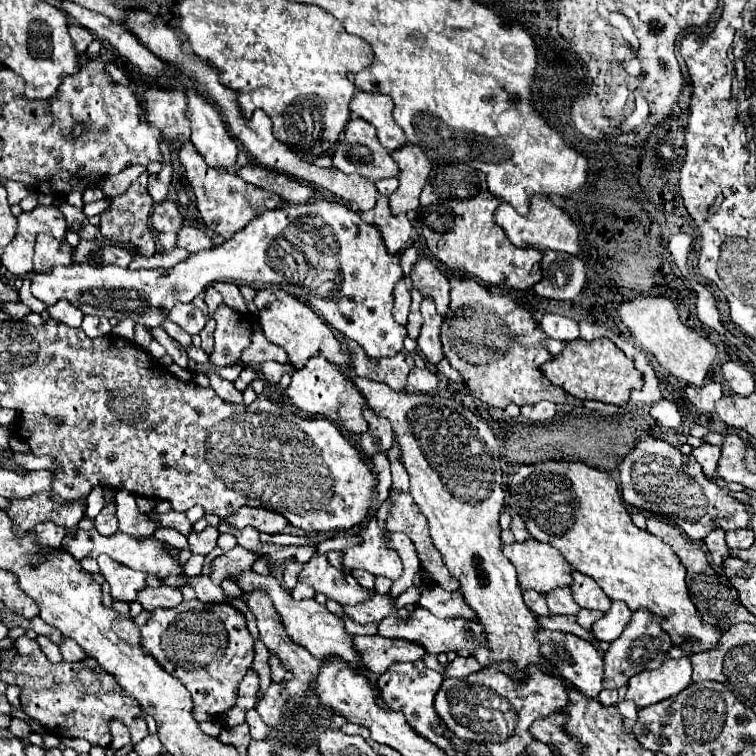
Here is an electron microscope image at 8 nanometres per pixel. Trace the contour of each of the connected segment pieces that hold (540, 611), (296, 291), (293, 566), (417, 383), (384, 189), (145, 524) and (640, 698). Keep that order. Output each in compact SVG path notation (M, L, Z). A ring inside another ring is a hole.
M526 590L526 592L524 592L524 600L526 600L526 606L528 606L534 614L538 614L538 616L552 616L542 594L538 594L538 592L534 592L534 590Z
M308 200L306 204L284 204L276 210L266 210L258 218L254 218L246 228L242 228L232 240L224 244L192 254L186 262L176 264L174 268L152 268L152 270L130 270L120 266L90 266L90 264L72 264L58 266L50 272L38 272L32 276L30 292L34 298L42 300L46 306L56 304L58 300L68 300L72 306L82 310L82 314L106 316L106 318L132 318L136 324L146 328L158 326L166 312L176 302L192 302L204 288L214 282L224 280L240 280L246 284L262 282L262 284L288 284L292 286L292 294L310 304L334 330L344 334L346 338L358 342L370 358L384 358L398 354L404 346L402 340L406 336L406 328L394 322L392 318L392 290L398 280L402 280L402 268L398 264L398 256L388 254L384 248L384 240L374 224L368 224L360 218L358 212L352 212L342 202L336 200ZM322 290L330 290L330 298L322 298Z
M290 562L290 564L286 566L286 570L284 570L284 586L286 586L288 590L292 590L292 588L296 586L300 570L302 570L302 564L300 564L300 562Z
M410 368L406 384L418 392L434 392L438 388L438 378L428 368Z
M396 178L382 179L377 181L375 186L380 194L390 196L398 188L398 180Z
M128 490L116 492L116 516L120 522L120 530L134 538L152 536L156 530L156 526L148 520L148 516L138 510L135 496L128 494Z
M664 660L656 670L644 670L630 678L626 700L632 700L638 708L662 702L670 696L680 694L692 682L690 660Z

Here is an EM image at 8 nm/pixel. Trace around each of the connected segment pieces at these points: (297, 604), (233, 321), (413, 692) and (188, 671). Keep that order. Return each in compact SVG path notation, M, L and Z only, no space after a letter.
M252 570L234 574L234 576L230 576L230 580L234 580L236 586L244 594L250 594L252 590L266 592L270 596L270 600L272 600L284 628L286 628L286 634L290 634L290 640L294 644L300 644L302 648L306 648L314 658L326 660L330 656L338 656L338 658L346 660L346 664L350 664L350 666L360 664L360 654L354 648L350 648L352 638L344 630L344 622L338 616L334 616L332 612L328 612L324 604L318 604L316 600L294 600L288 590L282 590L280 582L274 576L260 576L256 572L252 572Z
M224 304L216 310L214 320L216 320L216 332L210 362L220 368L232 366L240 360L242 350L250 346L252 326L242 314Z
M422 660L416 662L402 662L402 664L392 664L384 674L378 676L378 688L384 696L384 700L390 704L392 710L398 710L404 714L406 722L426 740L430 740L432 744L440 746L442 750L450 750L450 740L438 736L434 732L434 728L442 722L434 710L434 696L438 692L442 684L442 676L430 668L426 668L426 664Z
M184 600L178 608L154 610L142 626L142 650L192 694L196 722L216 720L236 700L236 688L254 660L254 638L246 628L244 614L230 604L204 604Z

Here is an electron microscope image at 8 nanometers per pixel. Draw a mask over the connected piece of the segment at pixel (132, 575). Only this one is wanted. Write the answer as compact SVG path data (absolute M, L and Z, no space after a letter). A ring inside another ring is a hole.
M106 554L98 556L98 566L100 566L100 574L104 576L104 580L110 586L112 600L120 600L120 602L128 602L128 604L136 600L138 590L144 588L146 572L138 572L138 570L126 568L122 564L116 564Z

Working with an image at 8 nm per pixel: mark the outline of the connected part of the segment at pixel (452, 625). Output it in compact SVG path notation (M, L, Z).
M416 606L416 610L408 618L400 618L396 614L396 610L392 610L392 614L386 616L378 624L378 630L380 630L380 636L386 636L386 638L402 638L402 640L410 640L414 644L422 644L426 654L448 654L448 652L460 652L464 648L474 652L476 648L486 646L486 636L482 632L482 624L478 620L476 622L470 622L466 618L442 620L420 606Z

